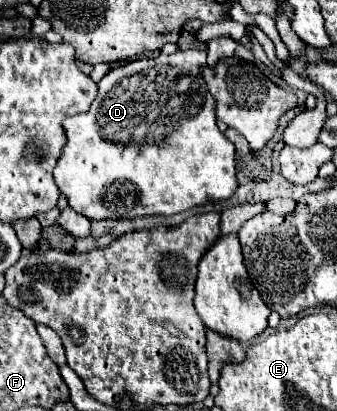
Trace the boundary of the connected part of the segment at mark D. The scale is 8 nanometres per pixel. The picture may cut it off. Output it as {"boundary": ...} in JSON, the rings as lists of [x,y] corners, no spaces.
{"boundary":[[[175,52],[175,54],[169,54],[169,56],[165,56],[165,54],[159,54],[159,56],[151,56],[151,58],[141,58],[141,60],[135,60],[135,62],[129,62],[129,64],[125,64],[125,66],[121,66],[121,68],[115,68],[115,70],[111,70],[103,80],[101,80],[101,86],[99,86],[99,98],[95,98],[95,102],[91,104],[91,108],[89,108],[89,112],[85,112],[85,114],[79,114],[79,116],[71,116],[71,118],[67,118],[67,122],[63,122],[63,126],[65,126],[65,130],[67,130],[67,146],[65,146],[65,150],[63,150],[63,154],[61,154],[61,160],[59,160],[59,164],[55,166],[55,182],[59,184],[59,190],[61,190],[61,194],[65,194],[67,198],[69,198],[69,206],[75,210],[75,212],[79,212],[79,214],[83,214],[83,216],[87,216],[87,218],[91,218],[91,220],[107,220],[107,218],[137,218],[137,216],[151,216],[151,214],[163,214],[163,216],[171,216],[171,214],[179,214],[179,212],[185,212],[185,210],[189,210],[191,206],[201,206],[201,204],[205,204],[205,202],[217,202],[217,200],[227,200],[227,198],[231,198],[233,194],[235,194],[235,190],[237,190],[237,178],[235,178],[235,146],[225,138],[225,134],[221,134],[219,132],[219,128],[217,128],[217,124],[215,124],[215,116],[213,116],[213,108],[215,108],[215,100],[211,98],[211,94],[209,94],[209,90],[207,90],[207,86],[203,84],[203,78],[201,78],[201,74],[199,74],[199,68],[203,66],[203,64],[199,64],[199,66],[193,66],[191,62],[189,62],[189,56],[187,58],[183,58],[185,54],[189,54],[189,52]]]}

